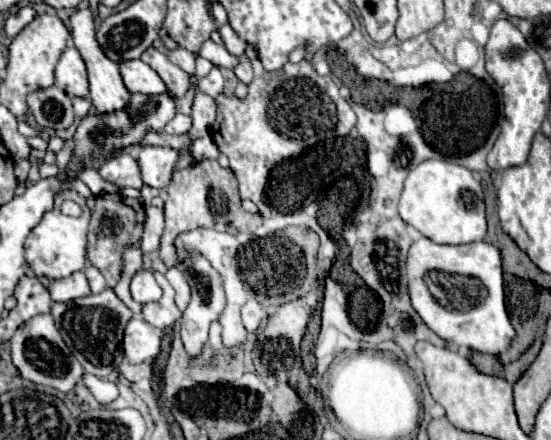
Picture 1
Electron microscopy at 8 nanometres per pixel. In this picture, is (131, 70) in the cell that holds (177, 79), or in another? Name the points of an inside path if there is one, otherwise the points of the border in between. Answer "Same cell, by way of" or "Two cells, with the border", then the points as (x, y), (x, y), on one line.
Two cells, with the border (140, 59), (161, 76), (168, 87), (168, 93)

